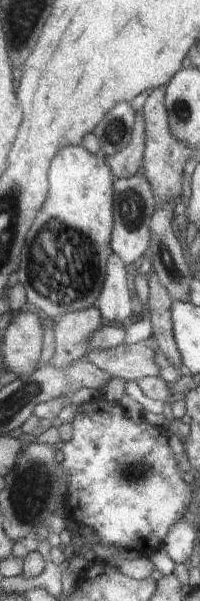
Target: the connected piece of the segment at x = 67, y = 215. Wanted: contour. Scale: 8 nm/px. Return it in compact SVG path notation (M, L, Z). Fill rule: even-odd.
M82 145L62 147L48 167L48 195L38 209L22 245L18 281L24 286L28 307L44 311L54 322L64 313L81 311L96 305L107 277L113 231L114 183L116 177L100 153L88 152Z

